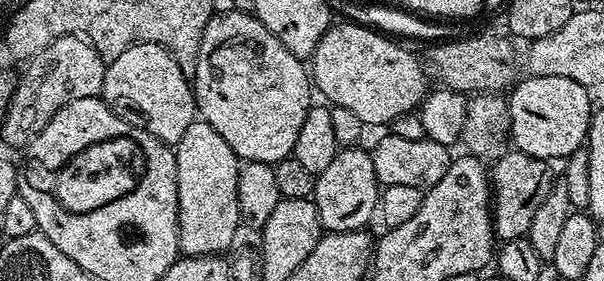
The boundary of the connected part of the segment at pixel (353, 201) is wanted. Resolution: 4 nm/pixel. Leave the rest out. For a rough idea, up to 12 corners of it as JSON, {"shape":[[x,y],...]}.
{"shape":[[344,147],[310,200],[327,232],[364,229],[382,186],[371,152]]}

